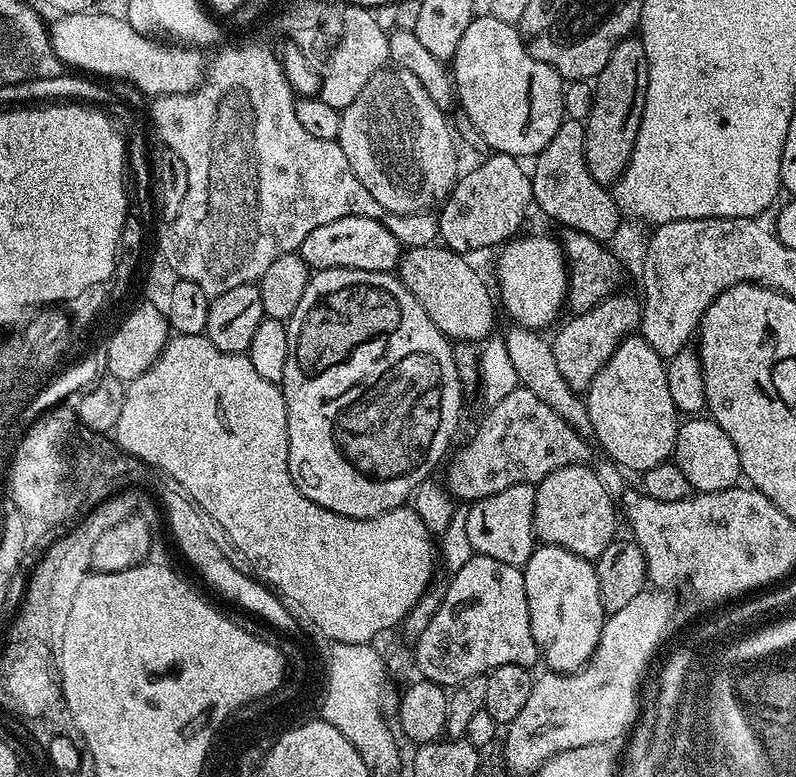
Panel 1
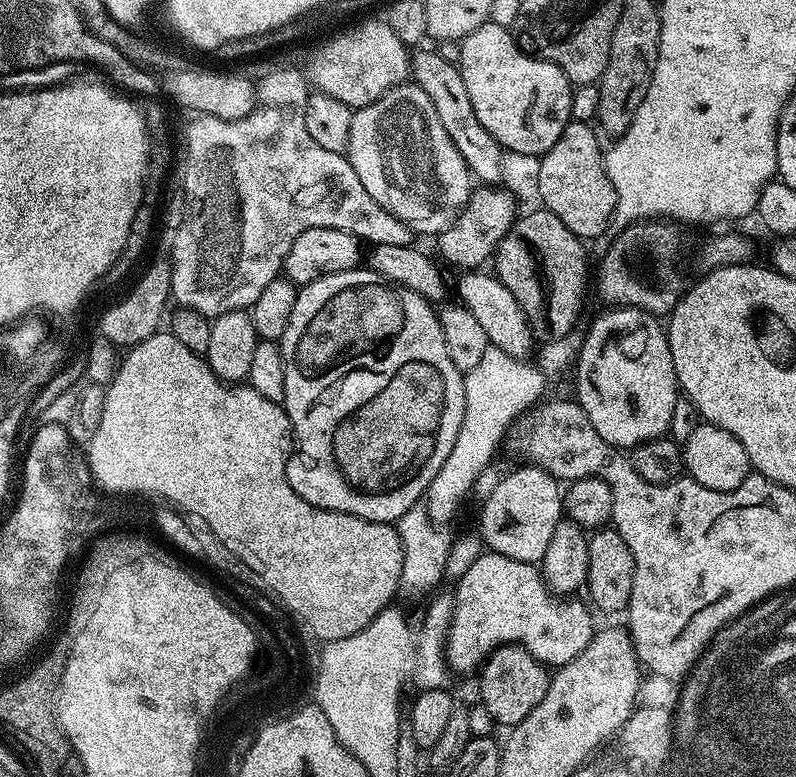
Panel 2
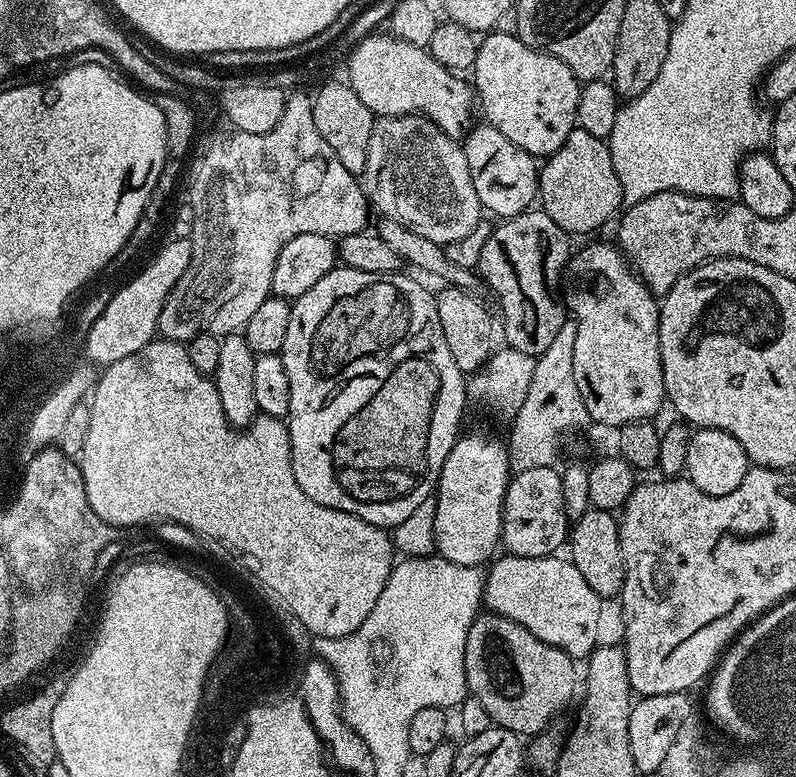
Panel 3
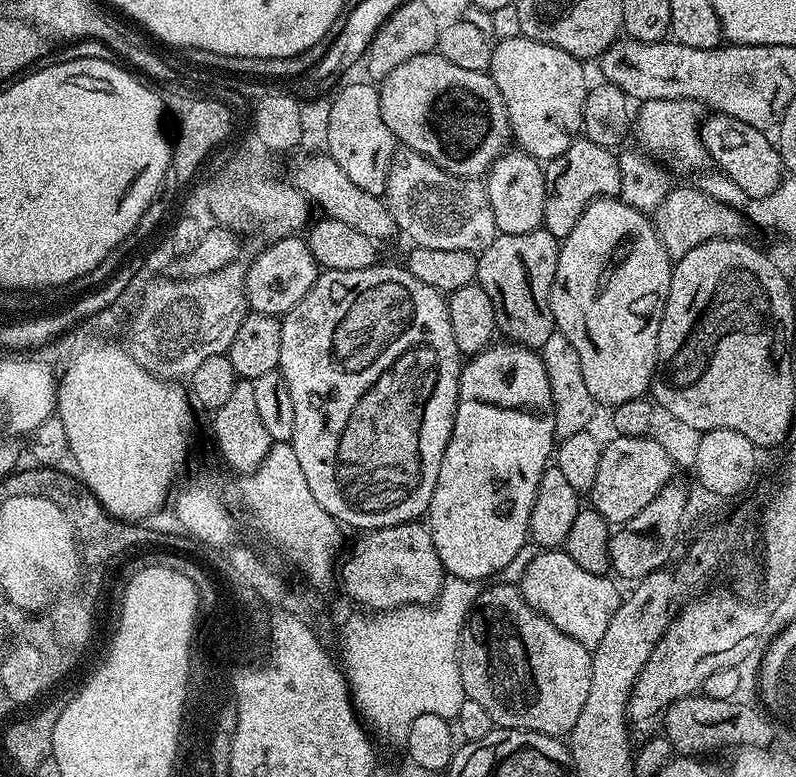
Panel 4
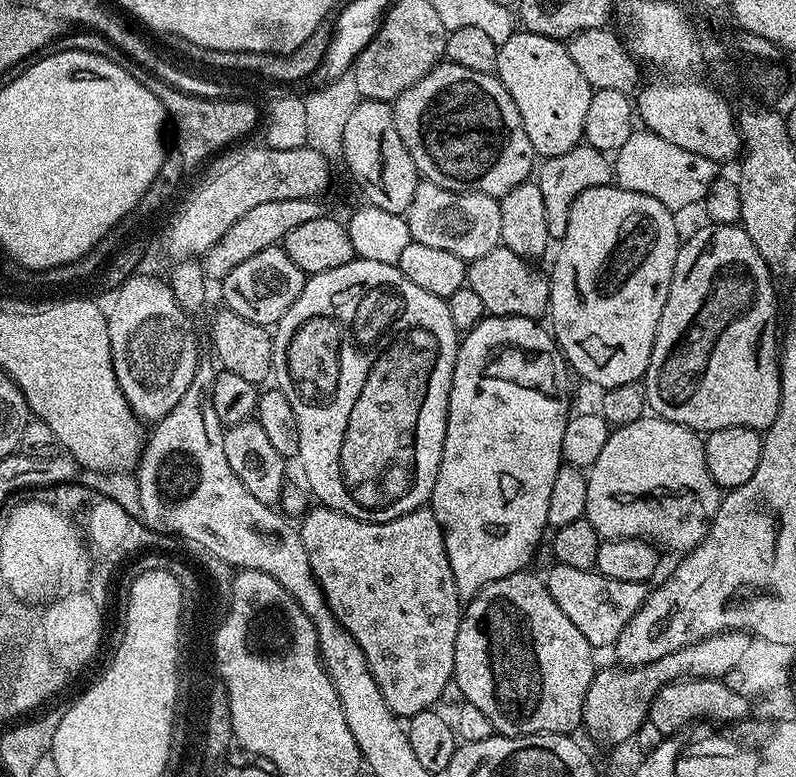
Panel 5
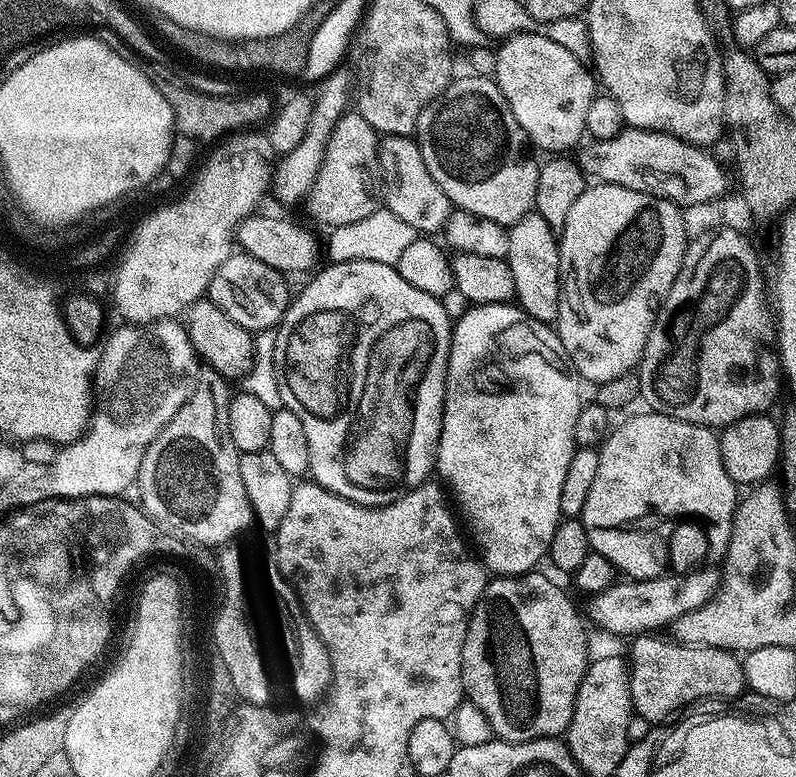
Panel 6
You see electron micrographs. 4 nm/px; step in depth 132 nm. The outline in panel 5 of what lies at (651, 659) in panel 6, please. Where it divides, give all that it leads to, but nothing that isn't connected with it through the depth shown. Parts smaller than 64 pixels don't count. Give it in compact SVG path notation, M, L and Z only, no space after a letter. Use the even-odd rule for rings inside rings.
M698 676L675 680L667 684L652 700L652 709L648 712L648 719L654 722L664 738L671 738L683 733L687 724L695 720L721 720L721 725L727 726L735 721L749 719L749 697L736 690L730 690L723 679Z

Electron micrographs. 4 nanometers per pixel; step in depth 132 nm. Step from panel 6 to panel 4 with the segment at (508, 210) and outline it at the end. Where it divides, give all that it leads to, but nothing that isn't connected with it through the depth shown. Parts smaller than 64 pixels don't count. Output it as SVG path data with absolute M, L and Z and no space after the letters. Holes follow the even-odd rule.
M430 51L402 62L382 81L378 91L382 122L386 122L393 137L411 152L430 158L451 176L483 177L492 163L509 151L512 127L502 94L498 94L498 86L494 86L487 71L454 66Z

